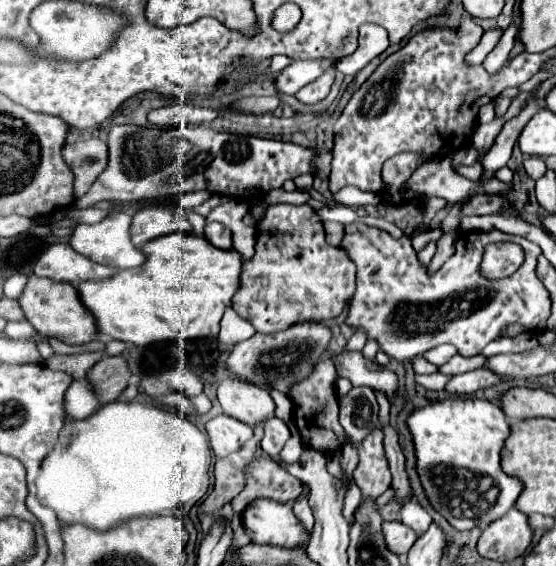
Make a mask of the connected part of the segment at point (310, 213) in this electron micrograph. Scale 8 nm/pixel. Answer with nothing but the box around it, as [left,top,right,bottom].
[233,204,355,334]

